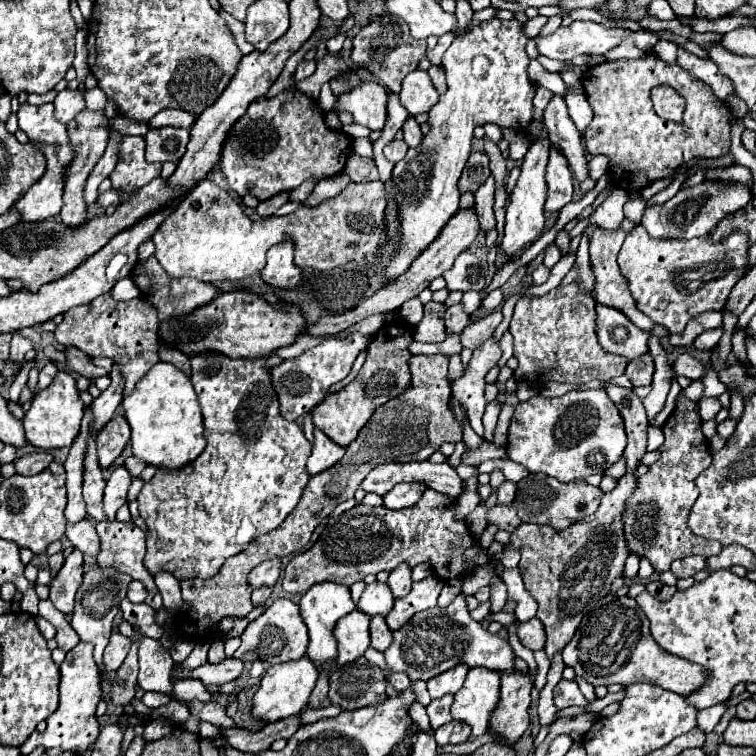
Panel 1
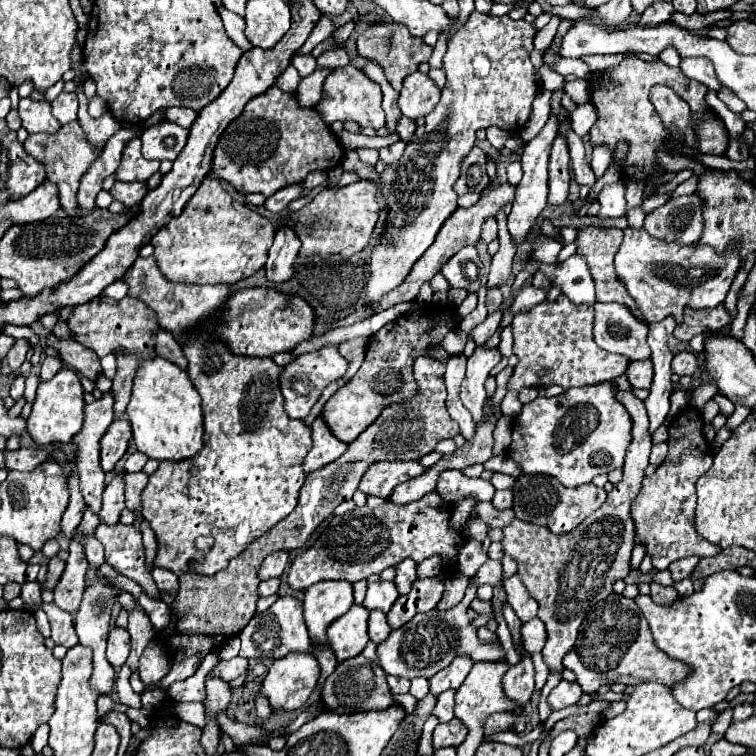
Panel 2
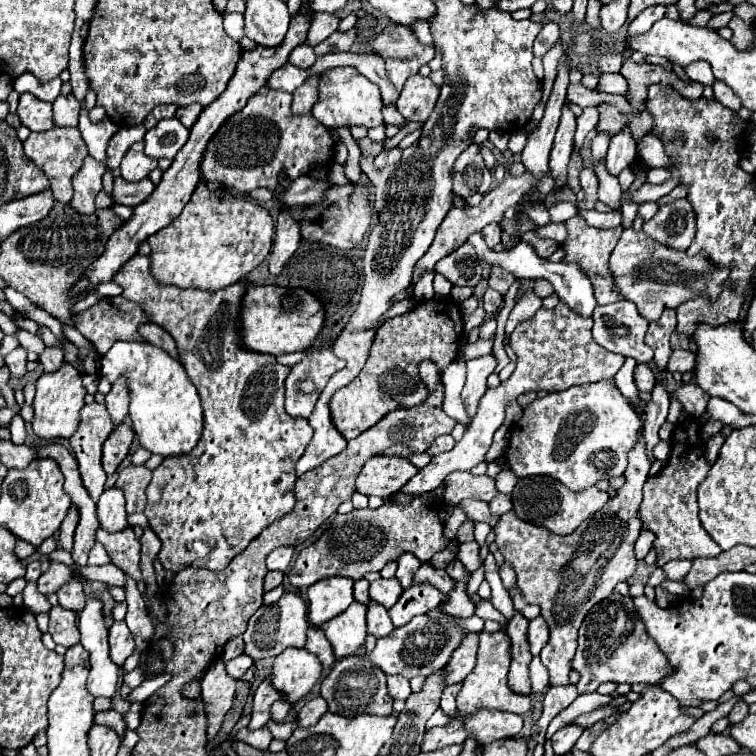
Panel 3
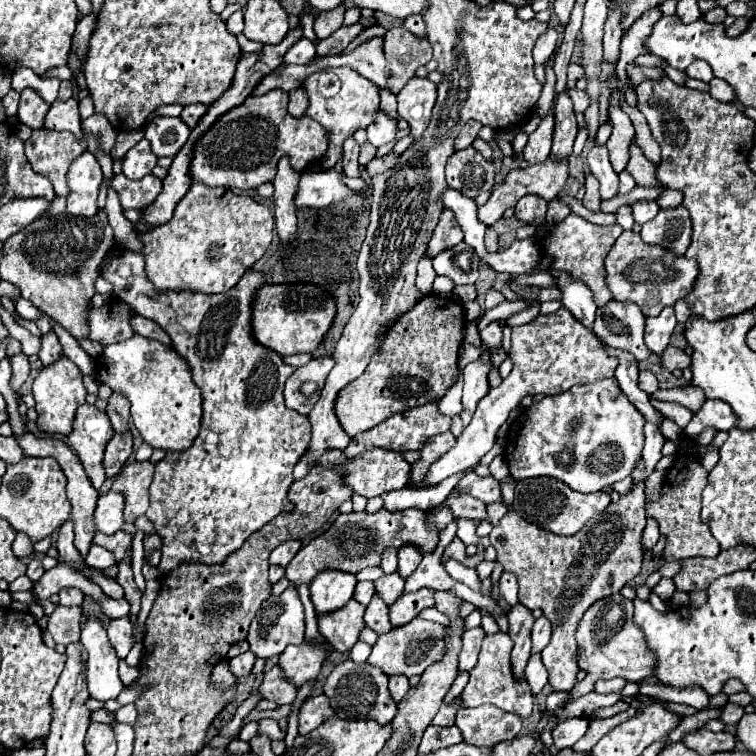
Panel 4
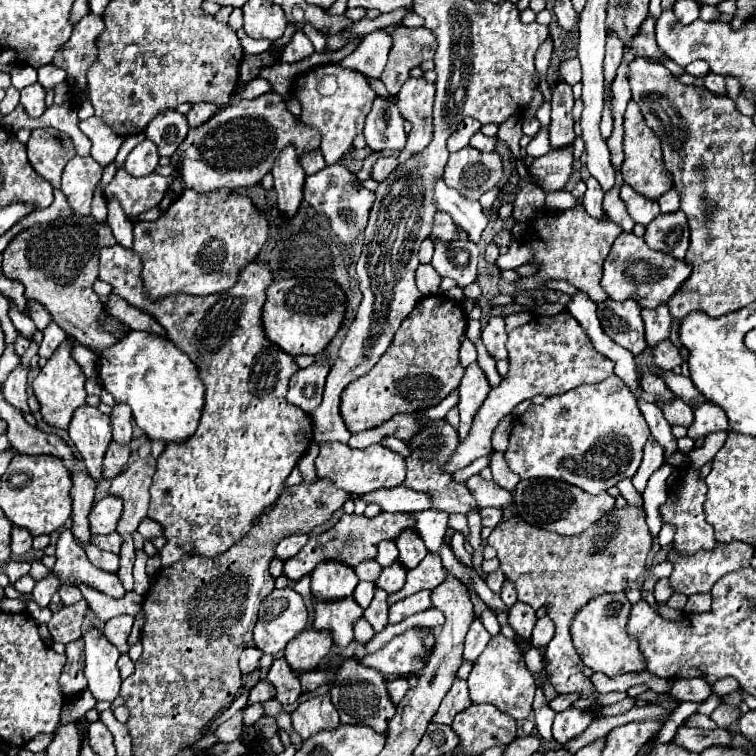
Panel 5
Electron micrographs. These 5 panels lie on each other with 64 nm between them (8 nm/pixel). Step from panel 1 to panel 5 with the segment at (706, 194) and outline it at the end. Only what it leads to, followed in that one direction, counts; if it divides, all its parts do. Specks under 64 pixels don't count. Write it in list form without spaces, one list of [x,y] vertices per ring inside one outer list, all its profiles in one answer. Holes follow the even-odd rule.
[[[682,210],[670,212],[670,214],[658,214],[644,232],[644,242],[654,248],[662,250],[678,260],[684,260],[684,254],[688,250],[690,230],[688,230],[688,218]]]

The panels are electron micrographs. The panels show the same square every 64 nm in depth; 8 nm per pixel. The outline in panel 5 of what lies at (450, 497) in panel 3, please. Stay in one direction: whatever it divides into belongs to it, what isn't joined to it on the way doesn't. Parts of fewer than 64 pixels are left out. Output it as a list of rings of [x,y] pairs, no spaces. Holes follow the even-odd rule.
[[[472,476],[464,484],[472,492],[472,496],[476,498],[478,506],[504,508],[512,500],[512,494],[508,490],[500,488],[494,480],[484,480],[482,476]]]

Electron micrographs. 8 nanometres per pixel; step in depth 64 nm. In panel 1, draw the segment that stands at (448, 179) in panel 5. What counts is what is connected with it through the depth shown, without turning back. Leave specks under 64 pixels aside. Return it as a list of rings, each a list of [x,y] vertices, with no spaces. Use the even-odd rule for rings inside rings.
[[[474,152],[474,154],[470,154],[470,158],[466,162],[466,170],[462,172],[460,186],[462,186],[462,190],[474,192],[482,182],[486,182],[488,176],[490,176],[488,156],[484,152]]]

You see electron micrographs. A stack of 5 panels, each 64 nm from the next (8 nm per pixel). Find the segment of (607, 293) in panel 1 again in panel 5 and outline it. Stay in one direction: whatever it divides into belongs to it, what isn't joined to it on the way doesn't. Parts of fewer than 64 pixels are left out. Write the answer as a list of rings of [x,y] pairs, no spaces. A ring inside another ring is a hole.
[[[578,206],[574,210],[564,210],[558,214],[544,214],[536,218],[528,232],[524,234],[524,242],[530,242],[534,246],[534,262],[540,264],[540,272],[532,278],[522,278],[516,286],[526,290],[542,288],[544,280],[566,280],[572,286],[590,292],[590,298],[598,304],[604,302],[608,296],[600,286],[602,278],[602,262],[608,256],[610,246],[614,240],[622,234],[622,228],[614,222],[602,222],[586,214],[584,206]]]

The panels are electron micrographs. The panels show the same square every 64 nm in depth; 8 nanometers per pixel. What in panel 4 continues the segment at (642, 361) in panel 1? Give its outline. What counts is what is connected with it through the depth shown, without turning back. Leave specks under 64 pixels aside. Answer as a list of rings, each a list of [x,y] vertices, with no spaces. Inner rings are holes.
[[[640,370],[638,386],[640,386],[646,394],[650,394],[650,392],[656,392],[656,390],[658,390],[658,380],[656,380],[656,376],[654,376],[650,370]]]

